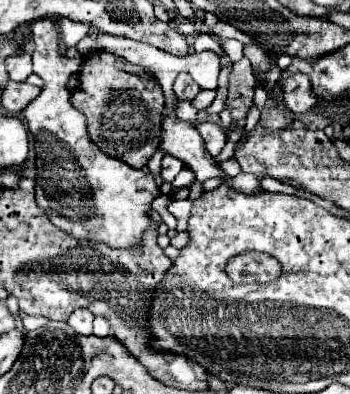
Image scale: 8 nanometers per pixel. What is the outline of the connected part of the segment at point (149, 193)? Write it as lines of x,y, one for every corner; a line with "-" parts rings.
46,16
34,22
32,26
33,73
39,75
44,85
42,94
22,110
22,116
30,124
30,132
36,142
36,202
38,206
48,214
50,222
58,226
60,230
72,234
74,238
86,238
92,242
106,242
112,248
130,248
138,246
142,242
142,230
150,226
148,210
154,198
158,198
160,190
148,170
134,170
126,166
126,162
120,162
108,154
104,154
88,136
86,132
86,116
82,116
70,102
70,90
66,88
66,82
70,74
80,72
82,58
66,58
60,44
60,32
56,28
56,18

